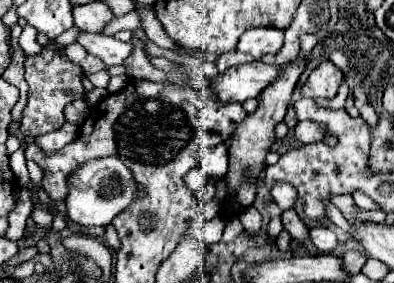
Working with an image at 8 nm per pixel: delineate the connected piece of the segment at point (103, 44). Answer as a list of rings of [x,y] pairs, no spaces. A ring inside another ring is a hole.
[[[80,32],[80,38],[76,42],[82,44],[90,54],[98,56],[108,66],[122,64],[124,58],[128,58],[132,52],[130,42],[120,42],[120,40],[114,40],[112,36],[106,36],[106,34]]]

